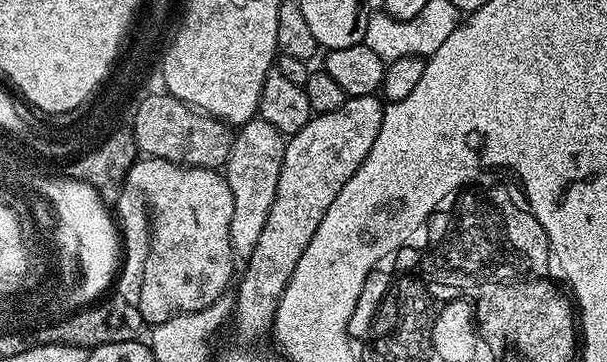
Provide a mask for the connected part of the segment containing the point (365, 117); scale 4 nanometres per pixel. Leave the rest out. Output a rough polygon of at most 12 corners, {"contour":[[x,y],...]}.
{"contour":[[352,95],[289,136],[268,221],[236,283],[242,339],[280,297],[384,103]]}

